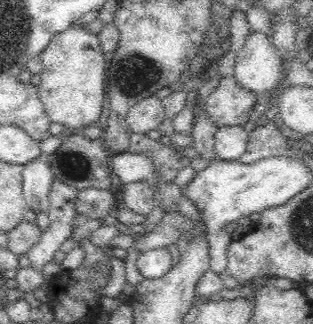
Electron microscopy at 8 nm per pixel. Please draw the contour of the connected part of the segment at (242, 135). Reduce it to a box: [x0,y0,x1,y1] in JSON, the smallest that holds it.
[215,126,249,161]

